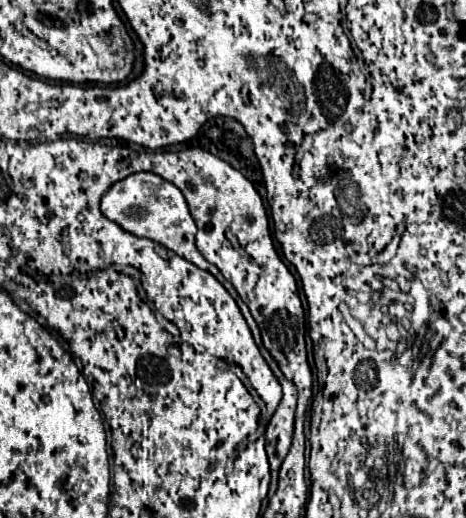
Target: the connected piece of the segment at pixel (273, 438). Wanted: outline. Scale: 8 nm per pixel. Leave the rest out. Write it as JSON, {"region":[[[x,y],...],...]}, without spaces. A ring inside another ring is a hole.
{"region":[[[269,357],[269,365],[283,387],[283,399],[281,399],[273,419],[267,425],[267,455],[269,455],[269,463],[271,463],[271,475],[277,477],[279,467],[281,467],[285,455],[289,453],[291,439],[293,439],[293,421],[295,421],[293,413],[297,409],[297,387],[281,373],[281,369],[277,367],[277,363],[271,357]]]}

